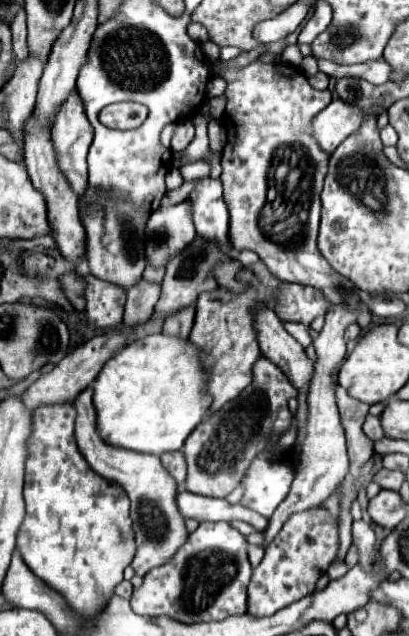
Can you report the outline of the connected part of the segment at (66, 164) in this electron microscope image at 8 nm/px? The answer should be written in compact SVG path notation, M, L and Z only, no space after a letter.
M72 90L68 94L66 102L56 112L56 118L52 124L52 142L54 142L56 152L58 152L58 164L60 164L64 176L68 178L68 182L72 184L72 188L78 196L82 192L86 192L86 186L88 186L86 156L88 156L88 148L92 144L92 136L94 136L94 128L90 126L86 114L84 114L84 102L82 102L78 90Z

